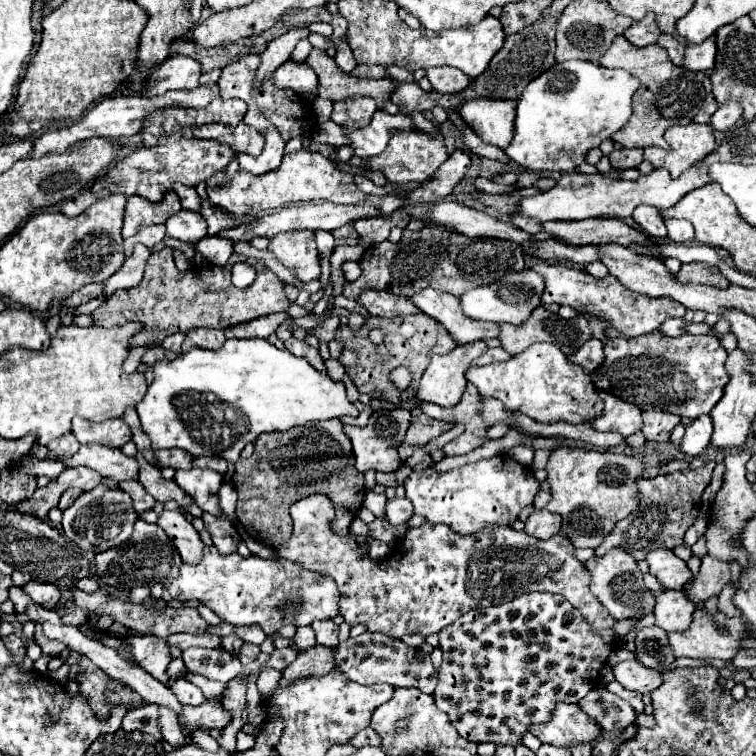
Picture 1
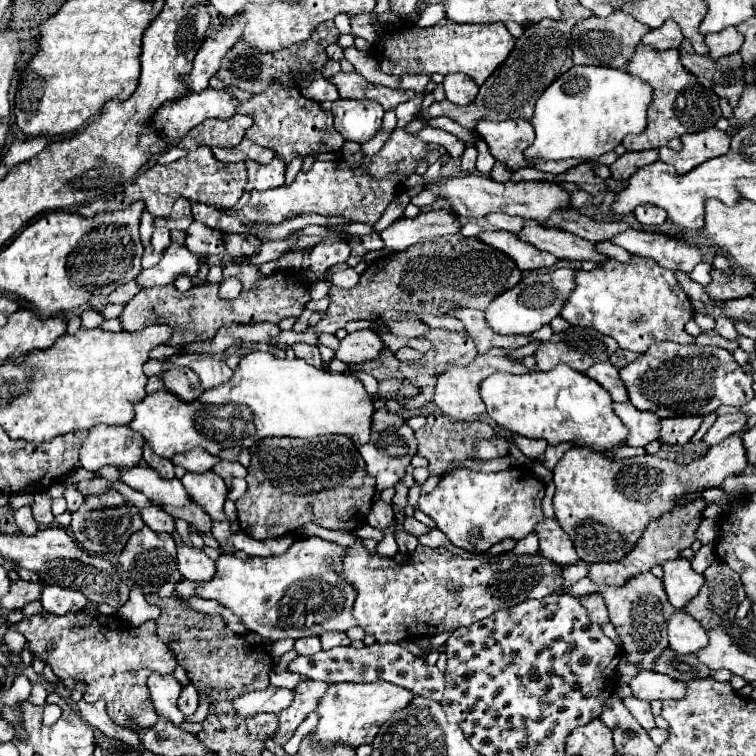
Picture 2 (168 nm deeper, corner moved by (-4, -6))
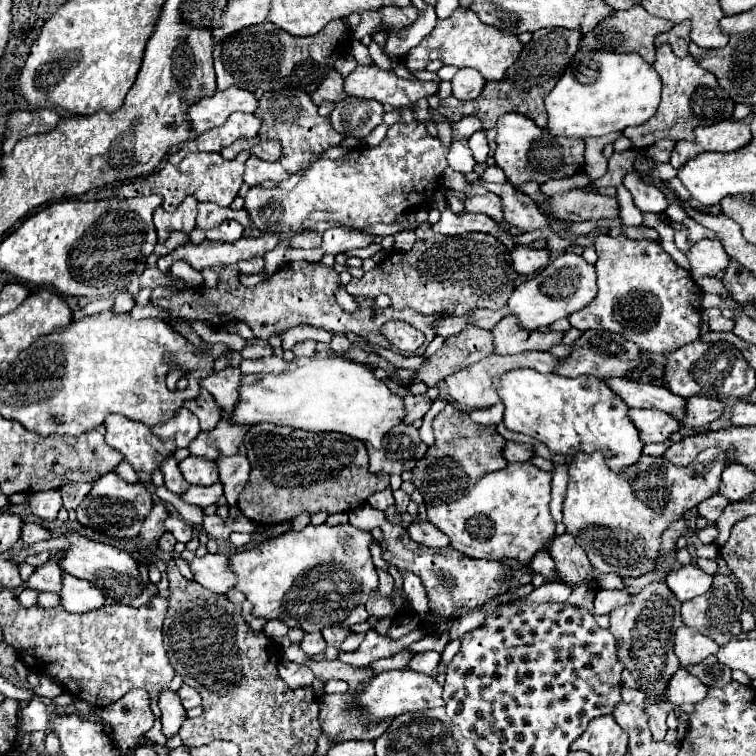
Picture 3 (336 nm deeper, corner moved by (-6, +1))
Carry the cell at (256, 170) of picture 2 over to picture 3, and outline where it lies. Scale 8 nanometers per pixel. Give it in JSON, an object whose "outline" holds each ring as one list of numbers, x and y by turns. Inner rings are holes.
{"outline":[[250,156,246,162,246,172,244,172,244,182,248,186,256,186,262,184,264,180,274,180,274,182,282,182,286,180,290,174,282,168,280,162,266,162,260,160,256,156]]}

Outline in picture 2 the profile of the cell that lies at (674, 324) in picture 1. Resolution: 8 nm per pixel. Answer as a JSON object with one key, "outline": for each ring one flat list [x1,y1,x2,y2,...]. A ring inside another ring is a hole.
{"outline":[[714,329,712,331,702,331,698,337,696,337,696,345,716,345,716,347,722,347,726,351,736,351,738,349,738,343,736,341,730,341,730,339,724,339,720,337]]}

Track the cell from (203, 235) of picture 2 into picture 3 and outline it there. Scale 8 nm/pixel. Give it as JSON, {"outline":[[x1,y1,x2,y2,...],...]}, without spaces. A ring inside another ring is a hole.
{"outline":[[222,222,216,228,206,230,208,240,218,240,218,242,236,242,242,238,244,228,238,222]]}

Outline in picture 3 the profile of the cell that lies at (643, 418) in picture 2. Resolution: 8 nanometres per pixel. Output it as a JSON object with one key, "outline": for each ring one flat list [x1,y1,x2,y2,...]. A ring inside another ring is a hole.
{"outline":[[630,408,628,418,634,422,634,426,640,432,640,440,644,444,650,442,664,442,670,434,678,432,680,424,676,418,672,418,668,412,662,410,640,410]]}

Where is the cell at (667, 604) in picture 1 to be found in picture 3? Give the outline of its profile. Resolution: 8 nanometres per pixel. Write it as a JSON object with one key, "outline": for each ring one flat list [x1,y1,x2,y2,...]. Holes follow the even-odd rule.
{"outline":[[682,624,678,630,676,630,676,640,674,640,674,652,676,656,680,658,680,664,682,666,690,666,690,664,698,664,702,662,706,656,710,654,716,654,718,650,718,644,700,634,698,630]]}

